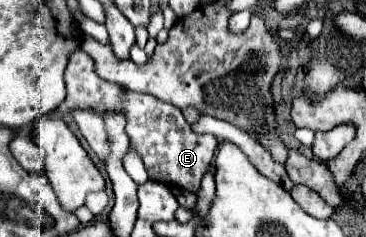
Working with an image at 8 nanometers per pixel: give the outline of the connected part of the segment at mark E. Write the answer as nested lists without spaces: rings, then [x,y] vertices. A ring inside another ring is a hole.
[[[81,49],[75,51],[75,55],[71,55],[71,63],[67,65],[65,77],[67,77],[67,85],[65,85],[67,97],[57,107],[57,113],[71,115],[75,109],[93,109],[99,115],[103,115],[105,111],[123,111],[127,119],[125,131],[129,135],[131,149],[137,151],[137,155],[143,159],[149,177],[165,185],[169,183],[169,185],[183,187],[191,193],[199,191],[201,179],[205,173],[209,173],[211,159],[218,148],[216,137],[191,131],[183,115],[177,113],[175,107],[171,107],[171,103],[163,103],[153,95],[135,93],[129,89],[125,91],[119,83],[101,79],[95,73],[93,59]]]

